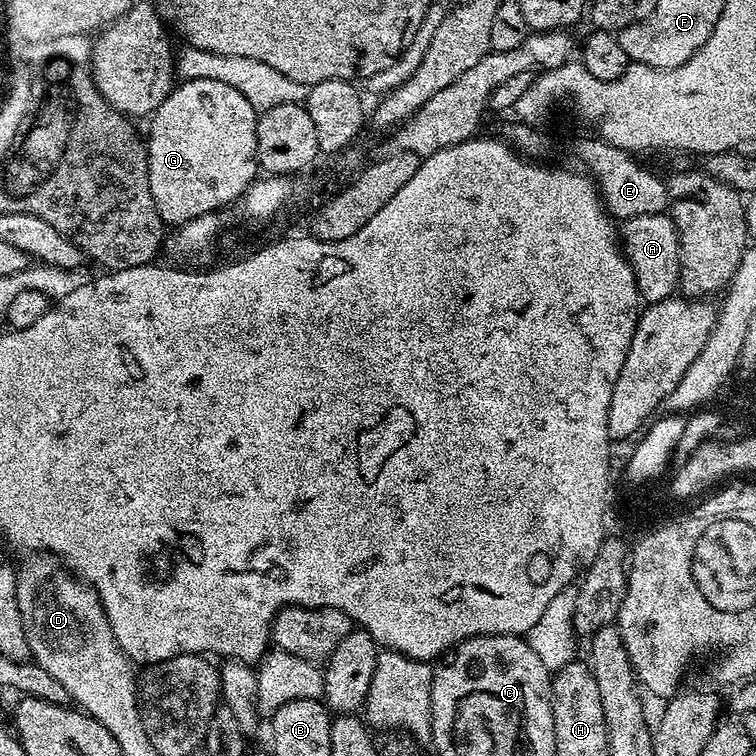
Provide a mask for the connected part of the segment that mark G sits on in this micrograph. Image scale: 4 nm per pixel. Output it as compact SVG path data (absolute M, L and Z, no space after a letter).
M198 78L185 80L173 87L171 94L152 113L148 136L146 132L150 194L154 194L154 206L158 206L158 214L165 225L179 226L202 214L227 209L227 204L235 205L239 201L258 176L257 115L254 106L250 106L250 102L246 102L246 98L242 98L234 86L226 86L223 82Z

